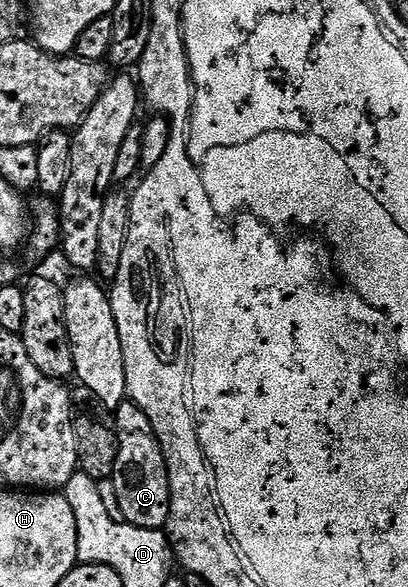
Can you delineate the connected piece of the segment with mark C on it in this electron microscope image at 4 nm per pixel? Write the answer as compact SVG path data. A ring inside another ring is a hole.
M123 403L118 406L116 416L118 416L118 425L116 424L118 458L112 484L114 484L114 497L118 500L118 509L122 512L121 520L127 525L135 525L138 528L165 530L170 519L170 468L166 466L162 444L154 434L150 418L144 415L139 405Z

